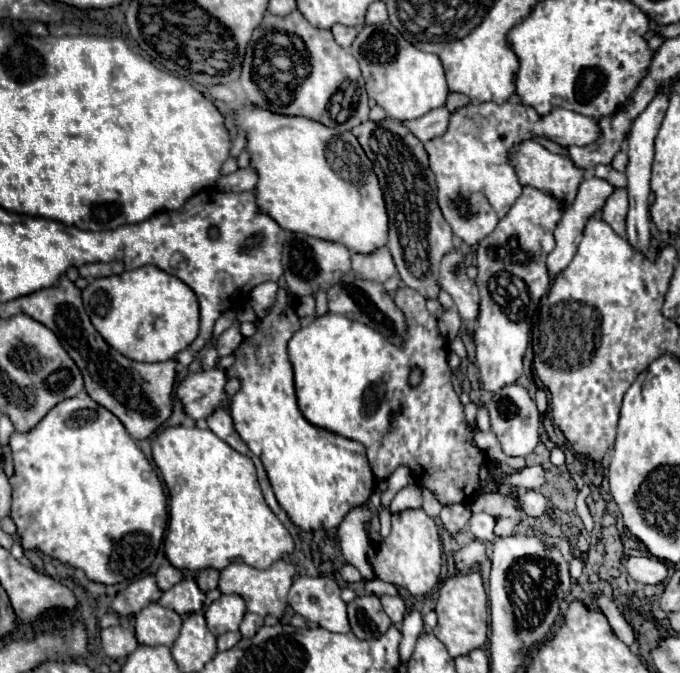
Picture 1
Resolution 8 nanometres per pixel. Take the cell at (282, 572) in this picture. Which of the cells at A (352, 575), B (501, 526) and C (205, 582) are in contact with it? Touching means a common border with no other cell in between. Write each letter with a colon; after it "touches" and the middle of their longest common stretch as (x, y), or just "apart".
A: apart
B: apart
C: touches (218, 579)

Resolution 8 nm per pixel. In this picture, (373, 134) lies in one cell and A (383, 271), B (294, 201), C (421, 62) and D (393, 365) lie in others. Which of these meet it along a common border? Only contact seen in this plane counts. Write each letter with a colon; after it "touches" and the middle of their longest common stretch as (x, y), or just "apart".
A: touches (392, 258)
B: touches (377, 181)
C: touches (395, 119)
D: touches (415, 290)

